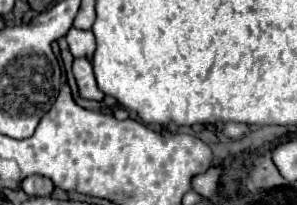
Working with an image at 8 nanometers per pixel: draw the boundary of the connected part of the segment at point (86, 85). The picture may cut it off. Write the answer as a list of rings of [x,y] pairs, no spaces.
[[[76,58],[72,72],[74,72],[74,78],[78,82],[82,98],[88,98],[88,100],[102,100],[104,98],[102,90],[96,86],[92,64],[88,62],[88,58]]]

